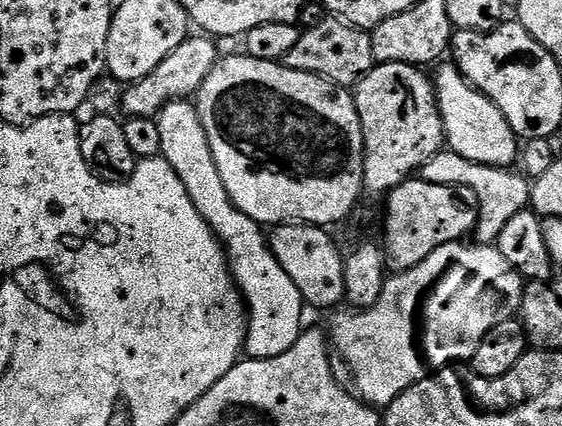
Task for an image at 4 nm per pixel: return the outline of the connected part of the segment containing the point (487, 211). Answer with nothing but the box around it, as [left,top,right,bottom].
[421,149,531,245]

